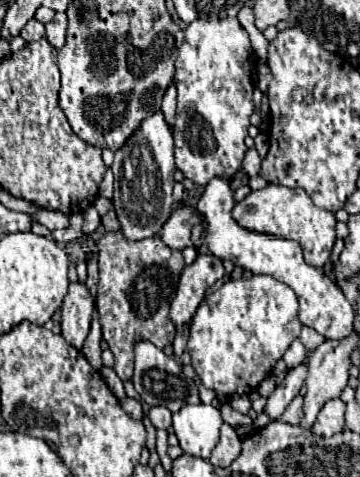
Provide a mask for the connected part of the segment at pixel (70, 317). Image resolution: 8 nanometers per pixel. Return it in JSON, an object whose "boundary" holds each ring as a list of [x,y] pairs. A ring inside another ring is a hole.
{"boundary":[[[70,283],[68,295],[60,307],[62,311],[62,337],[76,349],[82,349],[82,343],[90,331],[90,319],[94,311],[94,299],[88,293],[86,285]]]}

